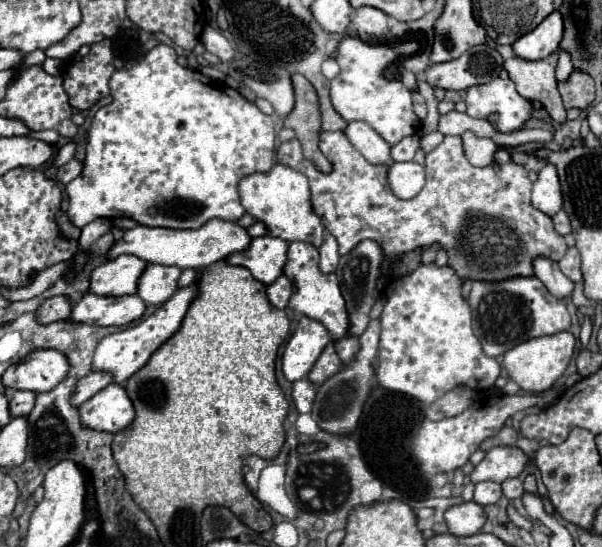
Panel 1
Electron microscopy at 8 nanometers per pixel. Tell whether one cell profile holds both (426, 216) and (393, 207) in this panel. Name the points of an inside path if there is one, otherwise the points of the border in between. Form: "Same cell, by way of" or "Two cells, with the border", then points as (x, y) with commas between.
Same cell, by way of (418, 218), (399, 204)

